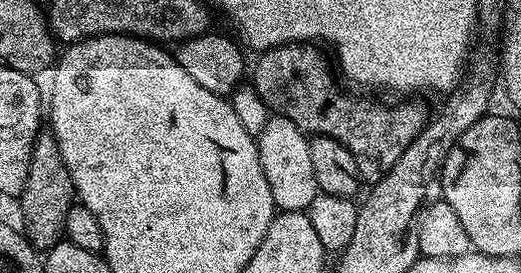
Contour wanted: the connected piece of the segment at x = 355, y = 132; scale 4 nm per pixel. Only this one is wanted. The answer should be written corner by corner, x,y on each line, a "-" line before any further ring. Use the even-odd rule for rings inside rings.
296,43
293,45
279,45
276,49
269,49
258,54
259,62
255,65
255,78
253,84
257,95
267,104
272,114
289,117
297,123
297,127
308,135
321,137
335,137
350,151
353,159
357,159
357,171
364,182
374,183
401,159
401,155
413,143
417,134
423,132
425,116
415,105
395,105
390,109
387,105
370,105
367,101
358,101
347,93
338,93
331,86
331,69
323,62
316,46
311,43
-
295,81
303,92
307,101
295,101

